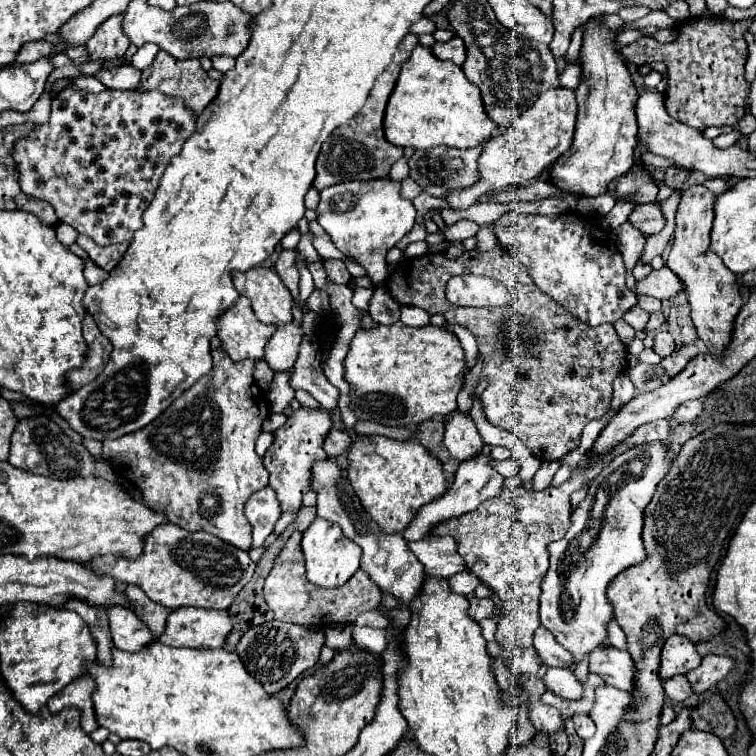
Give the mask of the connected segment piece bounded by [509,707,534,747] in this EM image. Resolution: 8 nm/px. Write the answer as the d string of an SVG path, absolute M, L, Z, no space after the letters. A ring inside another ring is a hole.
M523 707L519 711L519 717L517 717L517 723L515 723L515 733L513 733L513 739L511 739L511 745L509 747L517 747L521 745L523 741L530 740L534 735L534 727L532 723L529 723L527 719L527 707Z

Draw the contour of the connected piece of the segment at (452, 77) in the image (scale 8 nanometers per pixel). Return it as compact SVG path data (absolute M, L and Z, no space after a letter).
M419 45L401 67L401 75L387 103L383 129L385 139L403 149L431 149L439 145L467 149L495 137L497 123L485 113L479 87L465 77L461 67L453 61L437 61L427 47Z

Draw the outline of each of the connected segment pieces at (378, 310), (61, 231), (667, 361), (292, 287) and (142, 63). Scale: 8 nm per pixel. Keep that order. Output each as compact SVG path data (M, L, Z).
M377 285L371 305L369 305L371 319L379 325L393 325L399 321L399 309L401 309L401 305L391 299L389 291L383 285Z
M59 223L59 225L55 227L55 231L57 231L57 239L59 239L63 245L67 245L67 247L71 247L71 245L75 243L77 235L79 235L71 225L65 225L65 223Z
M687 345L687 347L681 347L679 351L673 351L669 357L665 357L661 361L661 367L665 369L665 375L667 377L675 377L679 371L685 369L685 363L689 363L689 359L693 355L697 355L697 345Z
M283 249L277 263L275 263L275 271L281 277L281 281L285 283L285 287L291 291L293 301L299 299L299 273L295 267L295 249Z
M147 43L145 47L139 47L139 49L137 49L137 53L135 53L133 59L131 59L131 65L143 71L145 67L149 67L149 65L155 61L155 55L157 55L157 53L159 53L159 47L153 47L151 43Z

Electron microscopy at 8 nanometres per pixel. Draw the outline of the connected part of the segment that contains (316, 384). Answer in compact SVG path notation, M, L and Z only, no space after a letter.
M305 335L301 349L299 349L297 363L293 367L291 385L293 389L309 391L319 401L319 405L323 405L325 409L335 409L337 399L339 399L339 389L333 387L323 375L321 361L323 357L321 357L319 345L315 343L311 335Z

